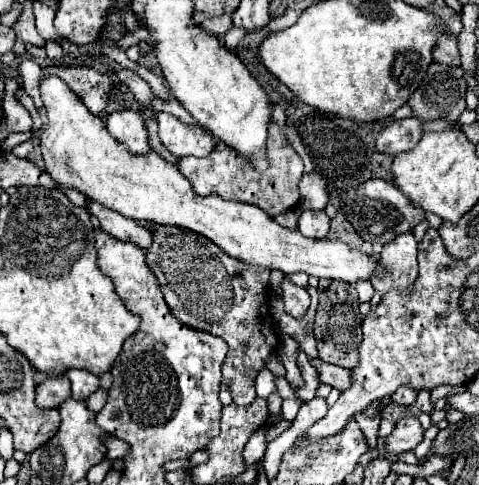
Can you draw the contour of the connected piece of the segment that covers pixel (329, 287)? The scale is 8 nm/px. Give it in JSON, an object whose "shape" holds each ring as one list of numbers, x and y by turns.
{"shape":[[320,280,318,284,320,304,316,310,314,338,318,342,320,360,342,368,354,368,358,364,358,344,362,342,362,314,358,312,358,294,354,284,340,280]]}

